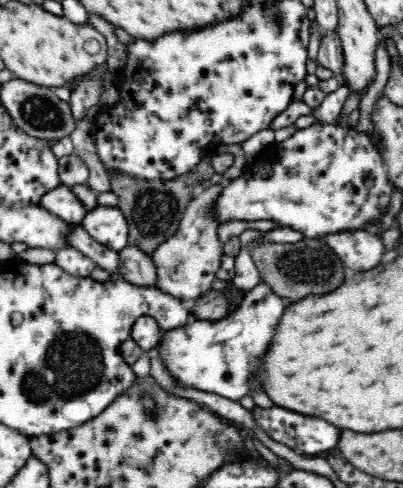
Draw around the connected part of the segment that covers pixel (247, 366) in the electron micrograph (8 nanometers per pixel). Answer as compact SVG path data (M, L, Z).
M260 281L245 292L241 305L223 319L192 320L186 326L165 331L162 342L155 347L160 361L174 381L184 387L219 394L233 401L239 401L244 396L252 397L250 376L254 378L258 390L264 390L264 384L260 382L260 362L268 352L268 342L272 342L272 334L286 310L282 298L269 284Z

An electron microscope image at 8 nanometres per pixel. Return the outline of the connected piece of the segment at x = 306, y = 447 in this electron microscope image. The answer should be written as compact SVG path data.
M255 406L255 409L250 413L252 413L256 425L264 429L274 441L282 443L300 454L306 453L312 456L316 454L317 456L318 453L326 452L326 450L330 452L336 446L336 442L340 440L340 430L322 418L302 416L302 414L296 414L296 412L278 408L278 406L268 408L268 410L262 410L262 408Z

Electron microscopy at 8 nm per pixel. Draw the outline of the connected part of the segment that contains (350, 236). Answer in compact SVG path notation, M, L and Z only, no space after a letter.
M373 229L330 234L323 240L352 272L366 272L382 264L382 238L378 239Z

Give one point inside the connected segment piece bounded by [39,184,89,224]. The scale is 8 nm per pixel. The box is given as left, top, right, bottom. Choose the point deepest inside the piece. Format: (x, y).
(62, 202)

